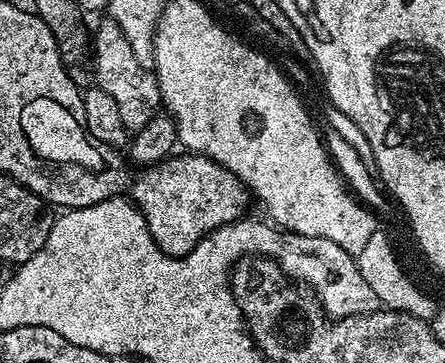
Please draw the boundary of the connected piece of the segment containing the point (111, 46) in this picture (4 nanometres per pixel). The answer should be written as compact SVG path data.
M104 21L95 27L91 39L91 54L93 56L93 74L96 86L101 87L111 97L115 97L115 105L119 105L119 117L123 117L125 130L130 133L142 131L153 120L154 112L162 106L161 90L157 84L156 74L145 68L146 64L136 55L131 47L131 41L112 21Z

